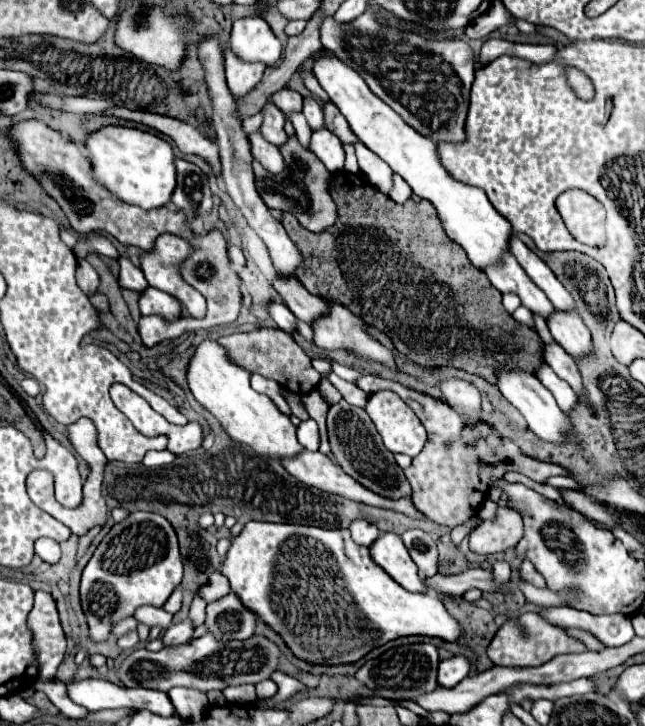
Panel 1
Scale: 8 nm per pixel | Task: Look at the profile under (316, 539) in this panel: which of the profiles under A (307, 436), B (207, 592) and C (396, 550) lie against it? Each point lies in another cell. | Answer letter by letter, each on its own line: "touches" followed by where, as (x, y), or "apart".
A: apart
B: touches (226, 578)
C: touches (391, 578)

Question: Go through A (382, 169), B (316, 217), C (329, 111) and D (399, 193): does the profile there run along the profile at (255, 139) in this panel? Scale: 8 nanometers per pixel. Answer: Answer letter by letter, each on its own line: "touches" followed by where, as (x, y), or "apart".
A: apart
B: touches (266, 169)
C: apart
D: apart

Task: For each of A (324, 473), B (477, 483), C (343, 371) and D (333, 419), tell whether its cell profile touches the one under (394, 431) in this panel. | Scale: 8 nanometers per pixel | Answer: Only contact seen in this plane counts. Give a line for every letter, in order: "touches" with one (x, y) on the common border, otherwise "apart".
A: apart
B: touches (415, 415)
C: apart
D: touches (378, 431)

